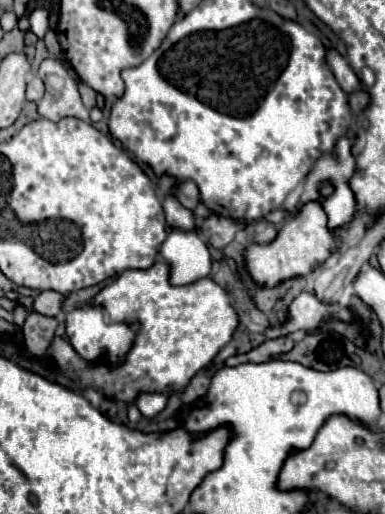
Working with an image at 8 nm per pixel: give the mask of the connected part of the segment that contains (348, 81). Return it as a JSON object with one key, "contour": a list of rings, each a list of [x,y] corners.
{"contour":[[[329,50],[327,62],[329,62],[329,66],[331,66],[331,70],[333,70],[333,74],[335,74],[335,78],[337,78],[339,86],[343,88],[345,94],[351,94],[351,92],[361,88],[359,76],[351,70],[351,66],[347,64],[347,60],[341,54],[337,54],[335,50]]]}

